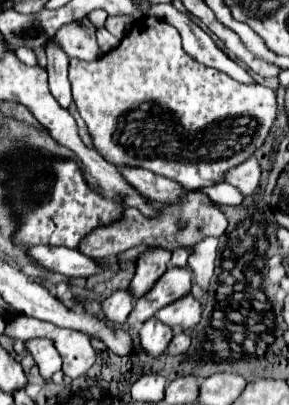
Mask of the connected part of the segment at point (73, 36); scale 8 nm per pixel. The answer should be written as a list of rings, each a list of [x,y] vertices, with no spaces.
[[[76,20],[68,26],[62,26],[52,42],[56,42],[68,58],[80,58],[80,60],[96,60],[100,56],[100,50],[96,46],[96,28],[90,24],[90,20]]]

